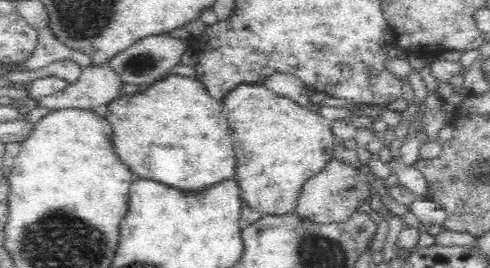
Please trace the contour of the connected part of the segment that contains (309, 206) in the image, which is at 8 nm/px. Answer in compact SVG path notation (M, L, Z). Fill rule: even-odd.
M333 157L323 171L304 183L297 206L291 214L318 224L341 223L353 210L359 209L360 202L370 201L371 189L367 181L367 174L359 173L355 166Z

